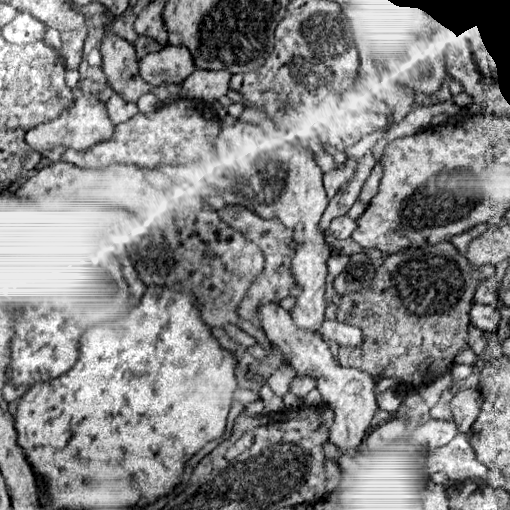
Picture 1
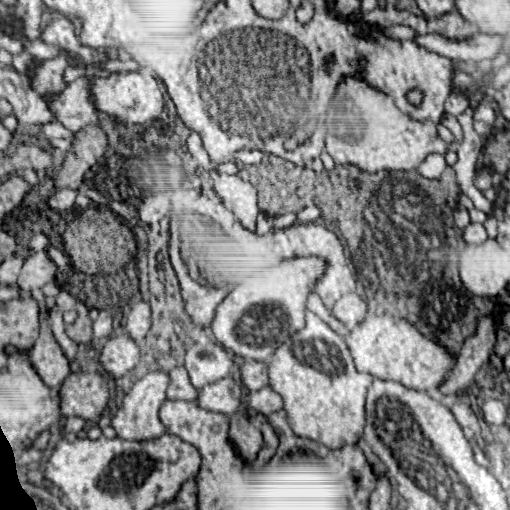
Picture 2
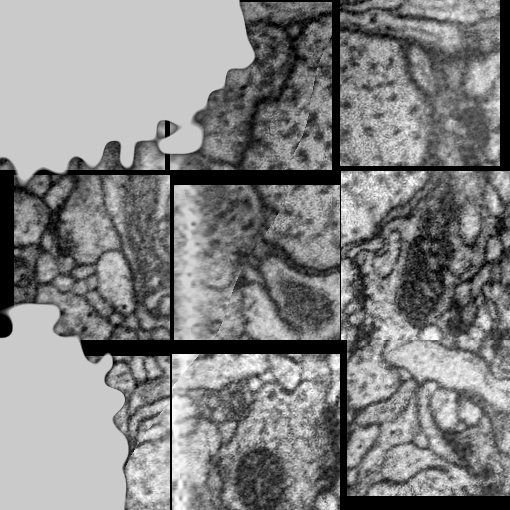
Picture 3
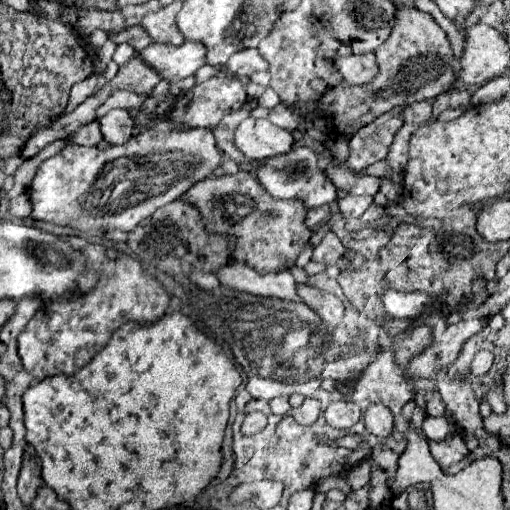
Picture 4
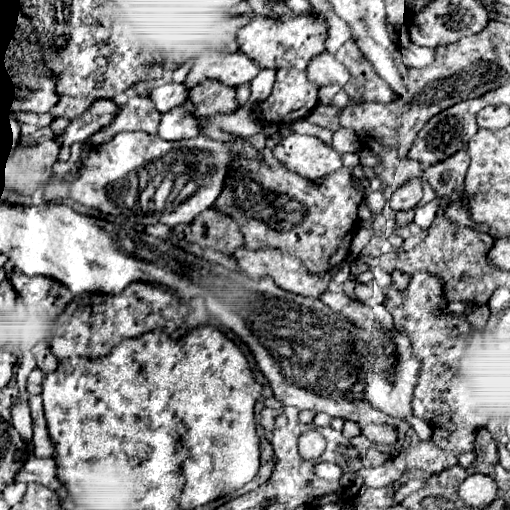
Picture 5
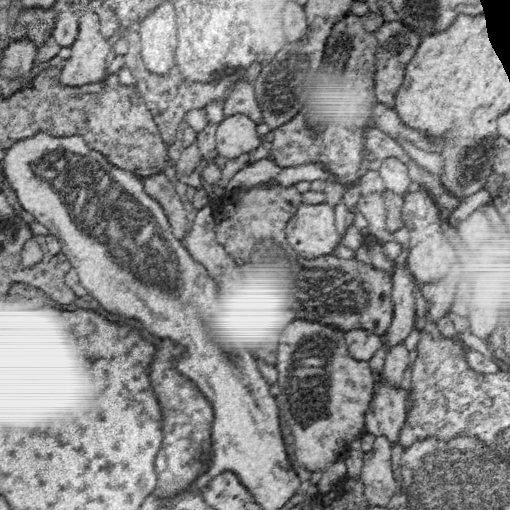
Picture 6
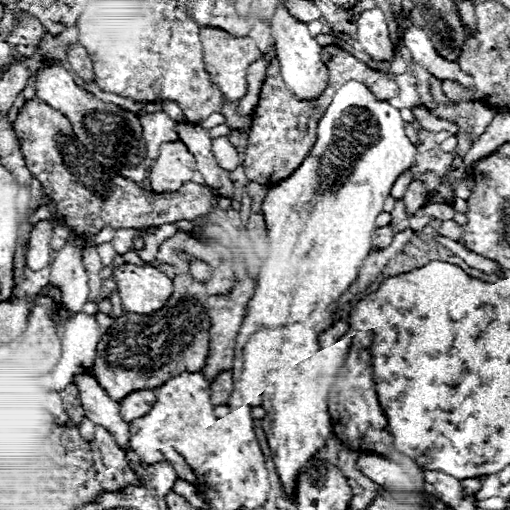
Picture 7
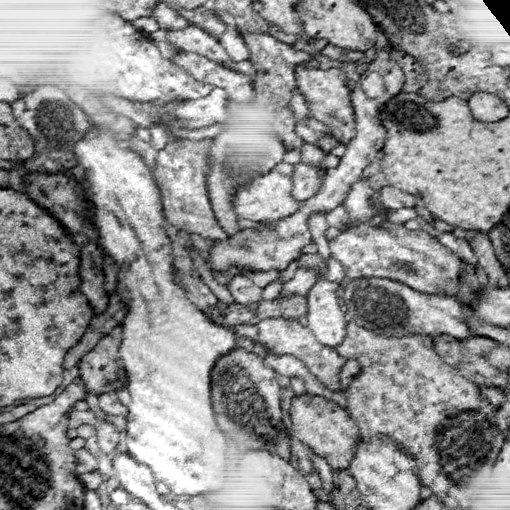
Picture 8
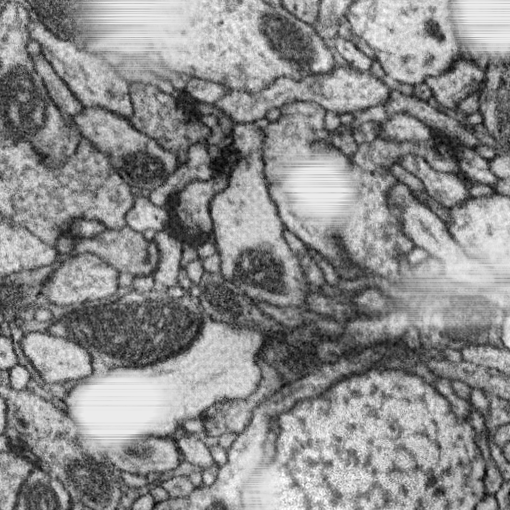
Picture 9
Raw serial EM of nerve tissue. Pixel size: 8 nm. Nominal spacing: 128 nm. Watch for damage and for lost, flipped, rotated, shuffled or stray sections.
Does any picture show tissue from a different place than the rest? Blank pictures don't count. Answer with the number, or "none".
2

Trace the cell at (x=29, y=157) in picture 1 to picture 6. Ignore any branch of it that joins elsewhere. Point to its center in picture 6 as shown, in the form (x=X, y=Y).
(x=447, y=398)

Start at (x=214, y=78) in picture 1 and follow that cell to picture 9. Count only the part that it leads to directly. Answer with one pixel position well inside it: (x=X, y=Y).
(x=204, y=92)

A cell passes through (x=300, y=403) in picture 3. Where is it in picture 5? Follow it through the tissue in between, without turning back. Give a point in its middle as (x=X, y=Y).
(x=459, y=254)

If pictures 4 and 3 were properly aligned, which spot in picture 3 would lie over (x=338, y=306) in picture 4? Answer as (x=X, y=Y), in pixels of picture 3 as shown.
(x=280, y=372)

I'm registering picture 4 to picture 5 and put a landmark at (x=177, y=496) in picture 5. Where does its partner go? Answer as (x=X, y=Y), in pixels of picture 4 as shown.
(x=162, y=503)

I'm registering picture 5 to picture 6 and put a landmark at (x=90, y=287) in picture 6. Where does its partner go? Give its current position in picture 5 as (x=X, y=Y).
(x=272, y=393)

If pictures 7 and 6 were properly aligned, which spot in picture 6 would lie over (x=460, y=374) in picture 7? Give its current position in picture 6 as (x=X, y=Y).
(x=71, y=428)

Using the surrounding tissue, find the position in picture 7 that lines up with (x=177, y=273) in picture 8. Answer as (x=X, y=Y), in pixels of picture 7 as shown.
(x=270, y=290)

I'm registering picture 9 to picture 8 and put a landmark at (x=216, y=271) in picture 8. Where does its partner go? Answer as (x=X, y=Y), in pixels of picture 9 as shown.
(x=255, y=273)

